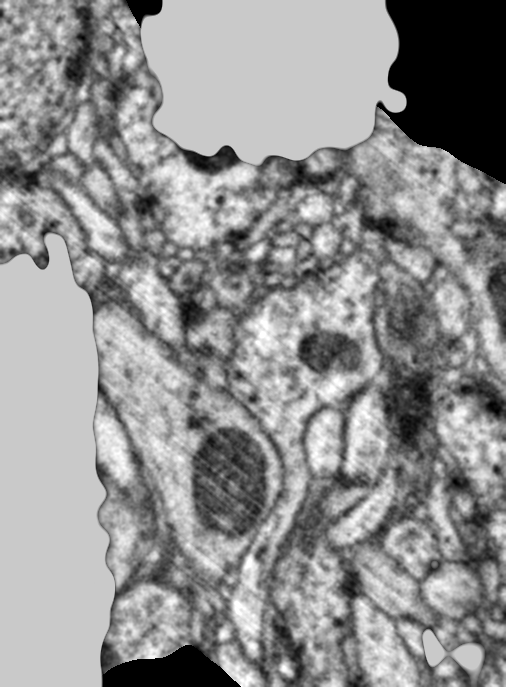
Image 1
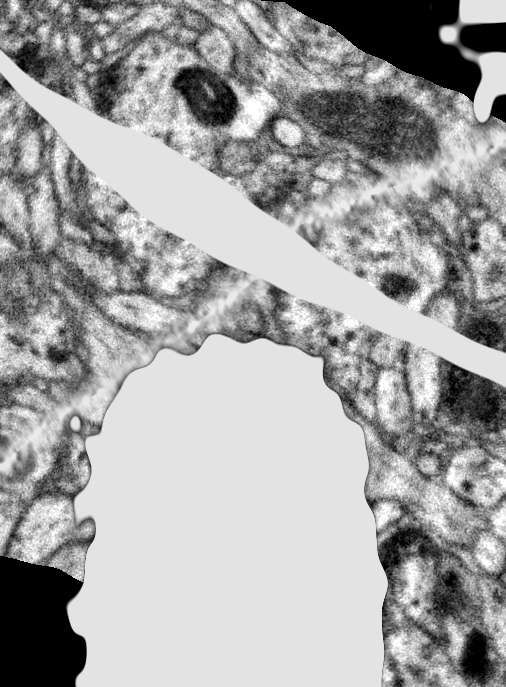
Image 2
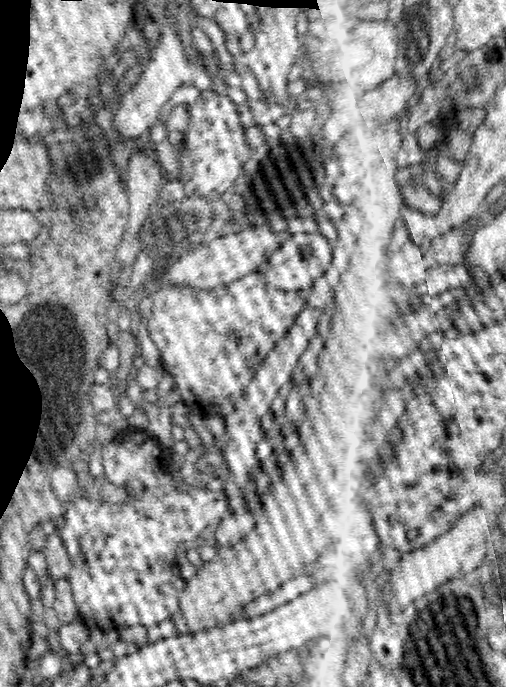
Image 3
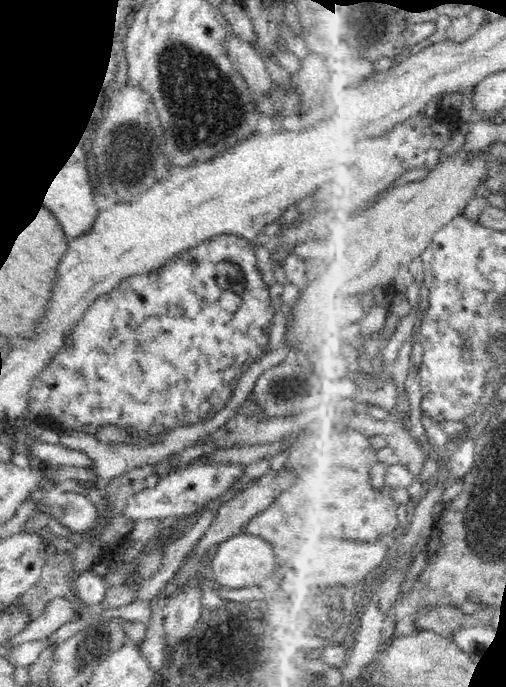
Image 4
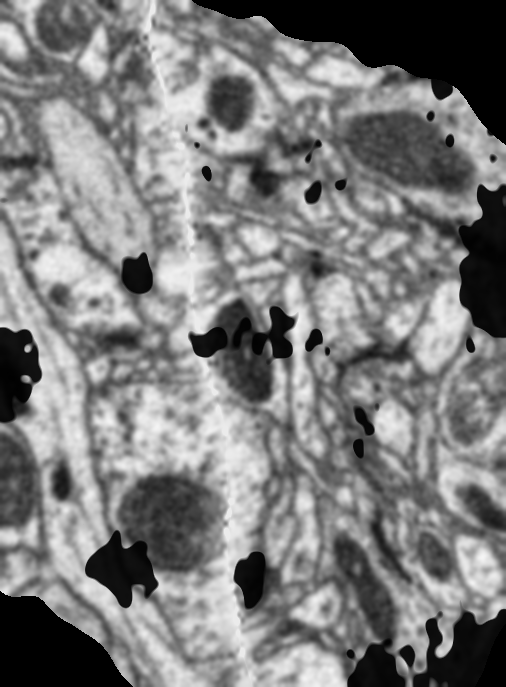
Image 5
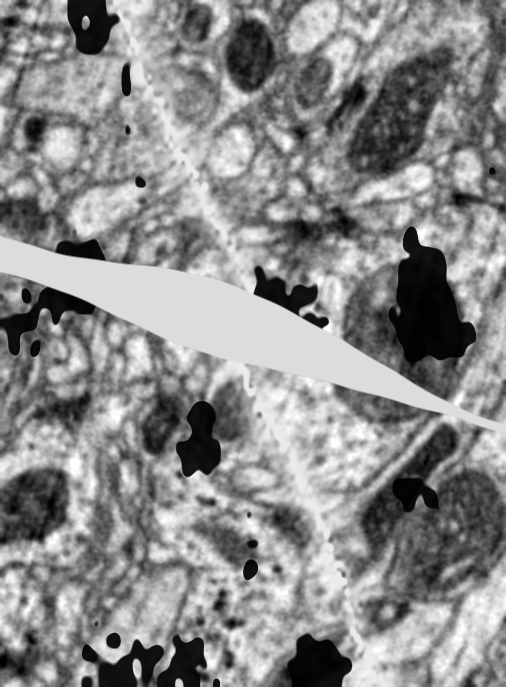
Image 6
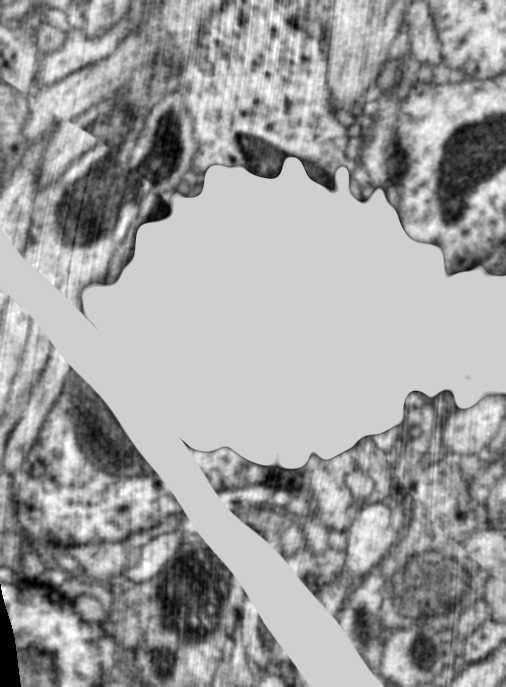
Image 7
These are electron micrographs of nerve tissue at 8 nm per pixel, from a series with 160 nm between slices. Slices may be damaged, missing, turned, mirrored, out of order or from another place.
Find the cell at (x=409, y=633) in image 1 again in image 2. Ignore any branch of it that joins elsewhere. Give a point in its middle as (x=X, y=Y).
(x=490, y=554)

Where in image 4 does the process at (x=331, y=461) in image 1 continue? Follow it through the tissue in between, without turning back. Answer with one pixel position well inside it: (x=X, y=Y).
(x=241, y=561)

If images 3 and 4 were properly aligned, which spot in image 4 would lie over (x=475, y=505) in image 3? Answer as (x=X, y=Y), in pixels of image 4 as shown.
(x=142, y=254)

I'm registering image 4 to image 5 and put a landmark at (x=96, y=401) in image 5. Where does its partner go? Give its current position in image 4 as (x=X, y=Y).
(x=239, y=250)

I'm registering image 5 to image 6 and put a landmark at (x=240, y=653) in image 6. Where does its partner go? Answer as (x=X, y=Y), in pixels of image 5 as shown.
(x=16, y=250)

